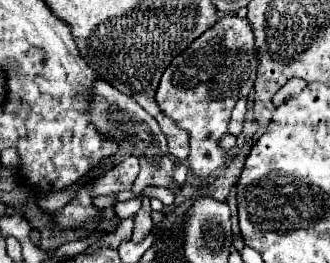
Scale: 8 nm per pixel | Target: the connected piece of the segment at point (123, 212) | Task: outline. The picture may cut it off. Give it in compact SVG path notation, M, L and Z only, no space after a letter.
M142 196L119 202L114 207L117 218L120 220L133 217L142 206Z

